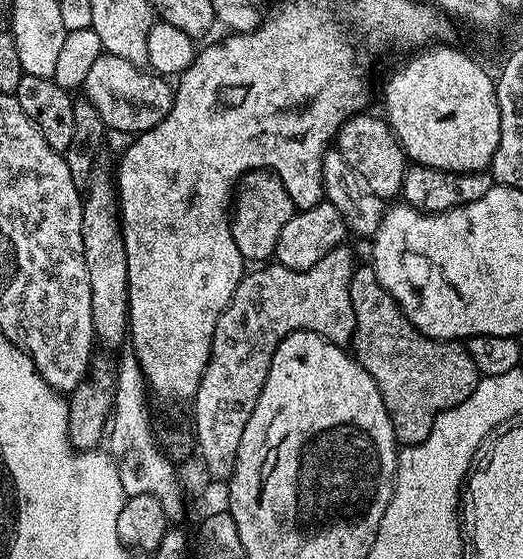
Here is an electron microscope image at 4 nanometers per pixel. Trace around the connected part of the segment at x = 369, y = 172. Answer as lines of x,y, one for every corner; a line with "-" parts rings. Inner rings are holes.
369,112
357,113
338,131
336,151
344,155
348,167
372,187
376,196
383,199
397,198
402,192
404,175
408,168
408,158
402,145
381,116
369,117

